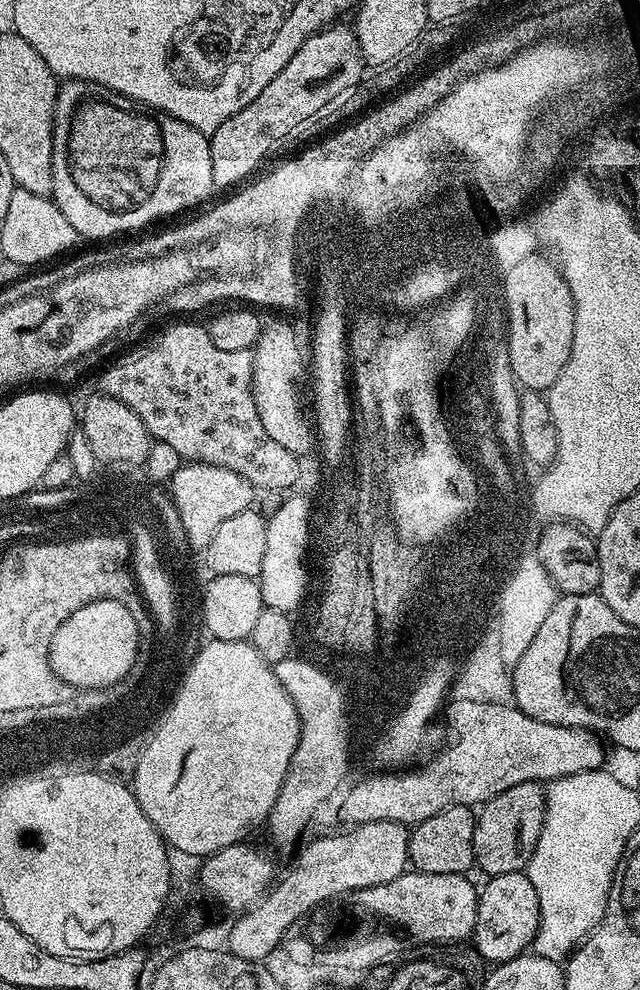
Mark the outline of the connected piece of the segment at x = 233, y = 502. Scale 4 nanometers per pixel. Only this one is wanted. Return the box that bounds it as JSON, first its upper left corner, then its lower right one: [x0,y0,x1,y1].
[172,462,253,550]

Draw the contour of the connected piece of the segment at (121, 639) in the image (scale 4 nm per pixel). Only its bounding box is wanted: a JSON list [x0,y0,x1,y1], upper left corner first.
[48,600,136,688]

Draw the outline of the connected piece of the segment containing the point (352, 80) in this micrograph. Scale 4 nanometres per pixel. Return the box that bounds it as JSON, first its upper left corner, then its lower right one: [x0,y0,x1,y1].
[210,22,366,189]

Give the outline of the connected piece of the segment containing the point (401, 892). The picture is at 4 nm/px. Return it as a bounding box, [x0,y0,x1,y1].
[386,870,478,939]

